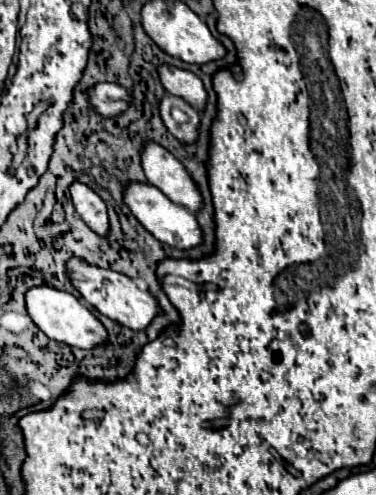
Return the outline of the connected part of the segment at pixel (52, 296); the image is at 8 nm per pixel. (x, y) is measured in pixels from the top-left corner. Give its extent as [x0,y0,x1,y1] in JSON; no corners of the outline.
[26,286,108,348]

